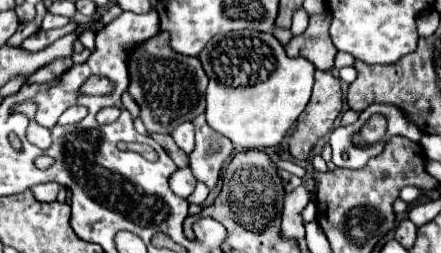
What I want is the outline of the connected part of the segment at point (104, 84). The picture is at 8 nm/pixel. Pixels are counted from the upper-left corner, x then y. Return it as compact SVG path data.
M92 76L84 86L82 86L84 94L110 94L112 92L112 82L108 78L100 78L100 76Z

